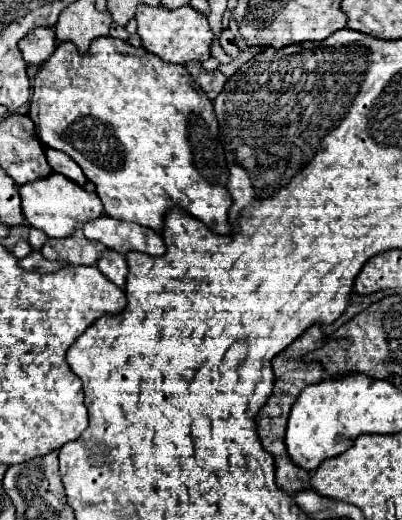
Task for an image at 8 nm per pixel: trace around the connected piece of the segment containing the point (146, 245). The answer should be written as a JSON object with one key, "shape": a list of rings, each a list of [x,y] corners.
{"shape":[[[103,216],[95,218],[95,222],[87,222],[83,230],[87,240],[101,242],[103,246],[119,254],[129,252],[143,252],[149,256],[165,254],[165,242],[161,234],[155,234],[155,230],[147,230],[143,226],[135,226],[133,222],[119,222],[111,216]]]}

